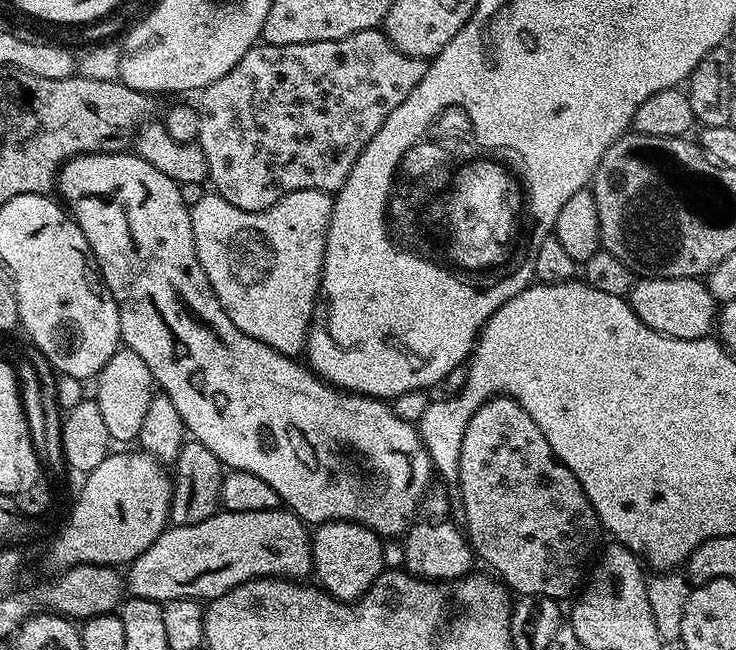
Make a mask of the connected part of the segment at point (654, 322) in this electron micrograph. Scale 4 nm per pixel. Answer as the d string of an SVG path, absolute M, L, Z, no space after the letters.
M646 276L633 283L626 297L634 314L642 318L650 330L658 330L679 340L703 340L713 331L718 320L718 301L712 297L707 283L695 276L686 278L662 278Z

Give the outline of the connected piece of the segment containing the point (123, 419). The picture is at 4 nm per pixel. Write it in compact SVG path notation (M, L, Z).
M122 346L94 377L95 384L94 399L98 410L102 410L102 419L106 421L106 430L110 430L112 441L135 441L142 430L142 421L146 419L146 410L154 395L154 378L146 362L142 362L134 350Z

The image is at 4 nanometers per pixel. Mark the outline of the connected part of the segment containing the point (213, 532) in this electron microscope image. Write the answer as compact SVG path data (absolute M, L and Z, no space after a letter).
M283 507L257 512L220 510L216 515L206 518L206 522L198 522L194 526L165 527L162 535L127 565L126 588L131 595L147 600L211 602L222 594L234 590L234 586L247 580L255 580L257 576L279 576L300 582L312 575L310 532L305 521L295 512L285 510Z

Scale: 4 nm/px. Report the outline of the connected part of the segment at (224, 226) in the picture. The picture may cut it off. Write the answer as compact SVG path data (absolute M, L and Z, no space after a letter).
M298 190L297 192L291 192L289 196L282 197L272 208L267 208L261 212L247 212L246 210L238 210L238 206L226 202L218 195L206 194L202 198L202 202L198 202L198 206L190 209L196 253L200 259L201 266L204 267L204 272L208 275L210 286L214 290L218 302L226 310L230 322L234 322L234 326L238 326L238 330L250 334L250 338L254 338L258 342L266 342L266 346L278 350L283 356L299 357L305 351L308 342L308 327L312 324L314 309L318 304L320 278L324 274L324 247L326 246L328 227L332 217L332 201L333 197L327 192Z

